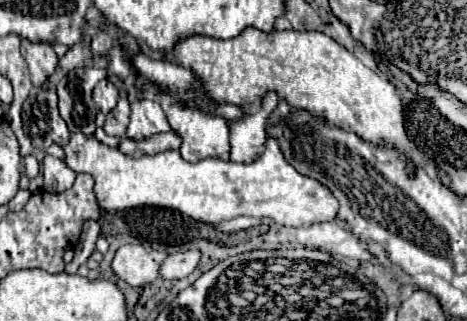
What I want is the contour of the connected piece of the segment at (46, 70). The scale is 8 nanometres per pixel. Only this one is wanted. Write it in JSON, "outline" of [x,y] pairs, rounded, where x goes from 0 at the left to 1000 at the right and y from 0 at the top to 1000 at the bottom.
{"outline":[[[47,125],[43,156],[47,156],[51,187],[60,193],[69,262],[86,274],[99,255],[99,243],[120,218],[124,174],[116,150],[107,137],[69,137],[60,125]]]}

